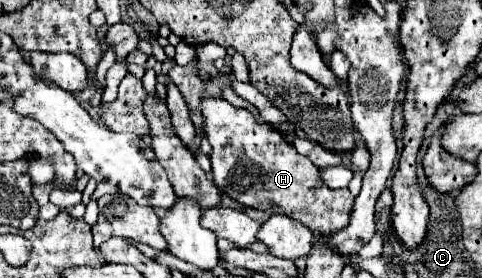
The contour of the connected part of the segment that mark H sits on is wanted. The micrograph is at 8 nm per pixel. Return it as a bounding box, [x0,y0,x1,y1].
[200,96,354,234]

